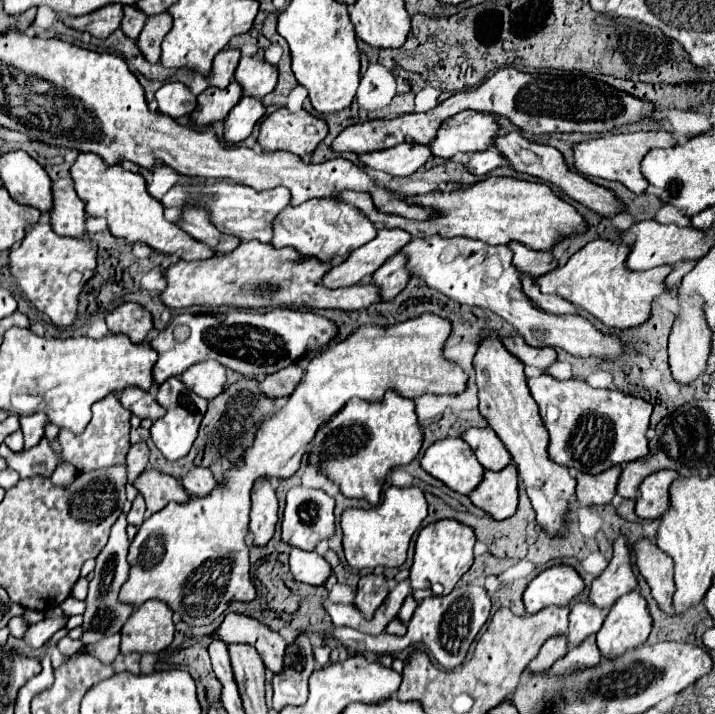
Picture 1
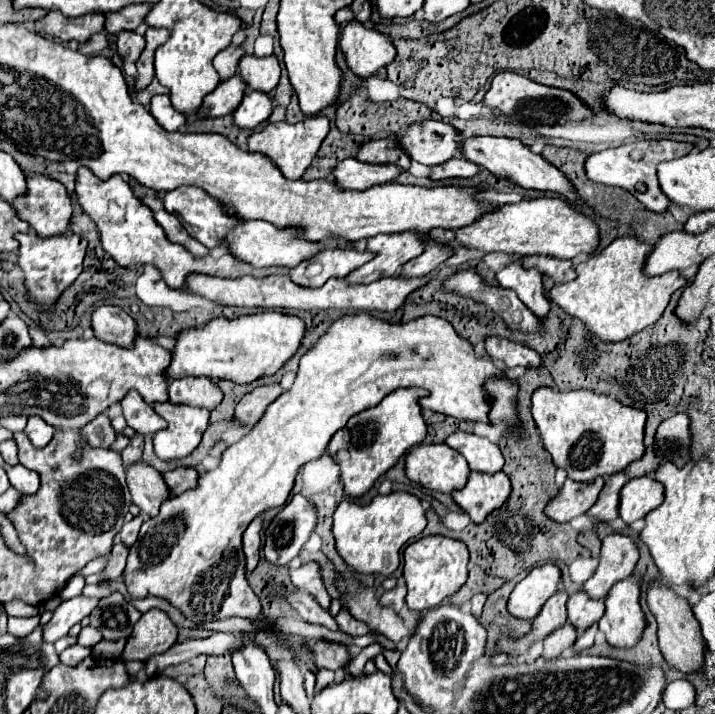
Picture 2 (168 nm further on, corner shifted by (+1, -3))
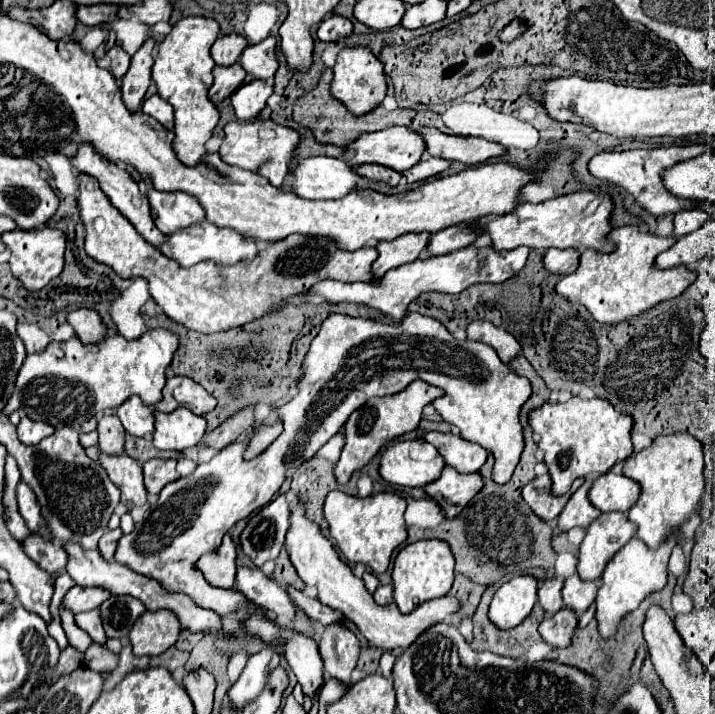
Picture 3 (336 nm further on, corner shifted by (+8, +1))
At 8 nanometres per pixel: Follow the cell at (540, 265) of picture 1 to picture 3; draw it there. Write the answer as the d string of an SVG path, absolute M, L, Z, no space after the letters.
M548 248L542 262L544 262L544 268L548 272L558 274L558 276L566 276L566 274L572 274L578 268L578 258L580 258L578 252Z

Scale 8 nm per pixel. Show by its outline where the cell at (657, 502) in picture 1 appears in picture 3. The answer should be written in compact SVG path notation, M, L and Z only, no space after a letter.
M608 472L598 476L588 496L590 502L602 512L628 512L640 496L640 484L632 482L632 478L628 476Z

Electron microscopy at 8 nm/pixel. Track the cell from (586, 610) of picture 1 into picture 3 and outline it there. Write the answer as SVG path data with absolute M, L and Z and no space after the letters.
M574 574L564 582L562 598L564 598L566 608L574 610L580 616L594 604L596 592L598 592L598 588L594 582L580 582L578 576Z

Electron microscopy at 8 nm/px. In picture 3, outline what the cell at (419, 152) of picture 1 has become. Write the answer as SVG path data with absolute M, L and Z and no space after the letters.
M330 156L304 158L294 170L292 190L298 196L314 196L312 200L344 198L350 194L362 176L358 176L346 162Z

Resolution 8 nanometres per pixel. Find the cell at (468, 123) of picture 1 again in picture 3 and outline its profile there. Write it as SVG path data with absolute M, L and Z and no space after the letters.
M392 126L380 132L364 134L350 146L356 150L350 166L376 162L398 172L406 172L408 168L418 164L426 152L422 134L408 126Z

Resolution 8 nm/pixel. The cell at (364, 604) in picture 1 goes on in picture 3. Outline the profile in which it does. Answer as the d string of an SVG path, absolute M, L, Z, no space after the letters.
M328 624L324 628L324 634L322 634L322 640L320 640L320 656L324 660L324 672L328 676L334 676L346 684L352 684L352 670L358 662L358 656L360 656L360 642L356 638L356 634L346 628L346 626L340 626L340 624Z

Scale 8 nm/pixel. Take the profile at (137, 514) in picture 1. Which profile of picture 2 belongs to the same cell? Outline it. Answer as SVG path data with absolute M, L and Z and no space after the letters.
M137 516L137 518L133 518L131 522L127 522L127 524L121 528L121 532L119 532L119 540L121 540L127 548L133 546L133 544L137 542L137 534L139 534L141 524L143 524L143 518Z

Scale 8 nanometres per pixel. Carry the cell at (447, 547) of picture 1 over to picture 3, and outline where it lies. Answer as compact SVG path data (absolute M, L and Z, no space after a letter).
M420 540L406 544L394 560L392 582L394 582L394 602L398 604L402 614L412 612L418 604L426 600L446 596L454 582L454 554L450 546L444 540Z

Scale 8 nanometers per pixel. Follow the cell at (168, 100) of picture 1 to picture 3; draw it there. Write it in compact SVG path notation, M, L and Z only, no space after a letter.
M158 94L150 96L148 100L144 100L142 110L144 110L146 114L150 114L152 118L156 118L164 128L168 128L168 130L172 130L172 128L174 128L174 114L172 114L172 106L170 106L166 100L162 100Z

